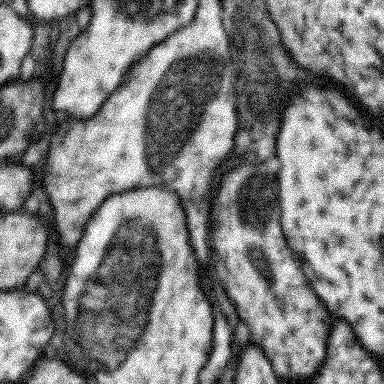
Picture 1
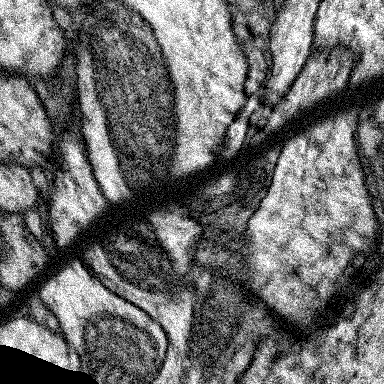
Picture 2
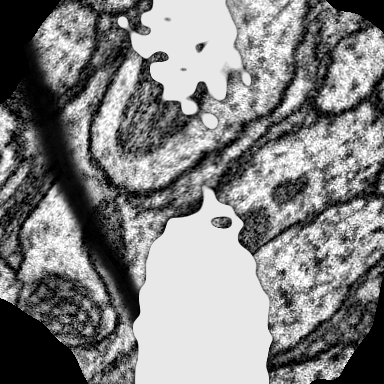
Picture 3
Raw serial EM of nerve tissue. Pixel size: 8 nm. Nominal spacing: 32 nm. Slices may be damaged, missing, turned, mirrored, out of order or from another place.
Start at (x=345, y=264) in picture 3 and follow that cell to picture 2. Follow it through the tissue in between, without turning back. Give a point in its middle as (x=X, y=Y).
(x=316, y=211)

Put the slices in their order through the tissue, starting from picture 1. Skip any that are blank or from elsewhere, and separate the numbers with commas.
1, 3, 2

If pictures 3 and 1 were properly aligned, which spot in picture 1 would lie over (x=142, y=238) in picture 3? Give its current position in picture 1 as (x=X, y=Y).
(x=196, y=158)

